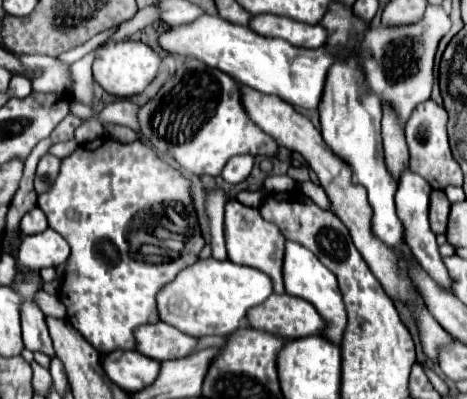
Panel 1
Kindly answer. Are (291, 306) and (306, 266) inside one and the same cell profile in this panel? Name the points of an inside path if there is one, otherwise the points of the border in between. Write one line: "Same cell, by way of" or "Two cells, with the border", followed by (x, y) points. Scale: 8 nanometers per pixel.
Two cells, with the border (285, 293), (302, 298), (302, 300), (310, 302), (316, 308), (318, 314), (320, 314), (325, 322), (325, 328), (321, 335)

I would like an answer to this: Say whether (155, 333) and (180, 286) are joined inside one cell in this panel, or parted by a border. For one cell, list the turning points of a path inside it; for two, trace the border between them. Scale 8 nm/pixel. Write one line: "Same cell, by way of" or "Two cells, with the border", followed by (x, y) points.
Two cells, with the border (159, 321), (170, 324), (170, 326), (174, 326), (180, 332), (184, 332), (184, 334), (197, 339)

